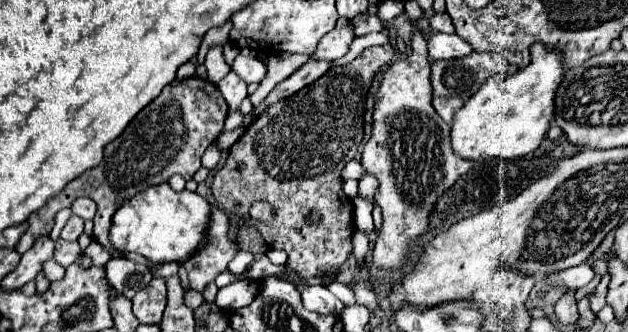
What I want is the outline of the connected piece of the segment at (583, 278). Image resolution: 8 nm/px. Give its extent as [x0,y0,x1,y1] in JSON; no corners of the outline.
[547,263,593,289]

